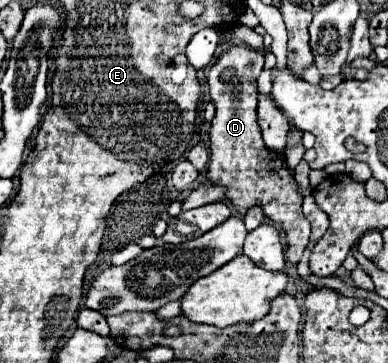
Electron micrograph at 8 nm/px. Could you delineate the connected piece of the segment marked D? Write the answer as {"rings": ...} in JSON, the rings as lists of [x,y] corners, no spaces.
{"rings":[[[231,44],[211,66],[209,70],[209,92],[215,102],[217,114],[211,122],[211,160],[207,178],[213,184],[227,186],[227,198],[235,204],[239,214],[245,214],[251,206],[259,204],[267,218],[283,226],[287,234],[289,256],[287,260],[297,264],[303,250],[307,248],[311,224],[301,212],[303,196],[299,194],[297,182],[291,178],[287,162],[281,154],[267,150],[261,128],[257,124],[257,88],[255,80],[259,78],[265,64],[265,50],[253,50],[247,46]]]}

